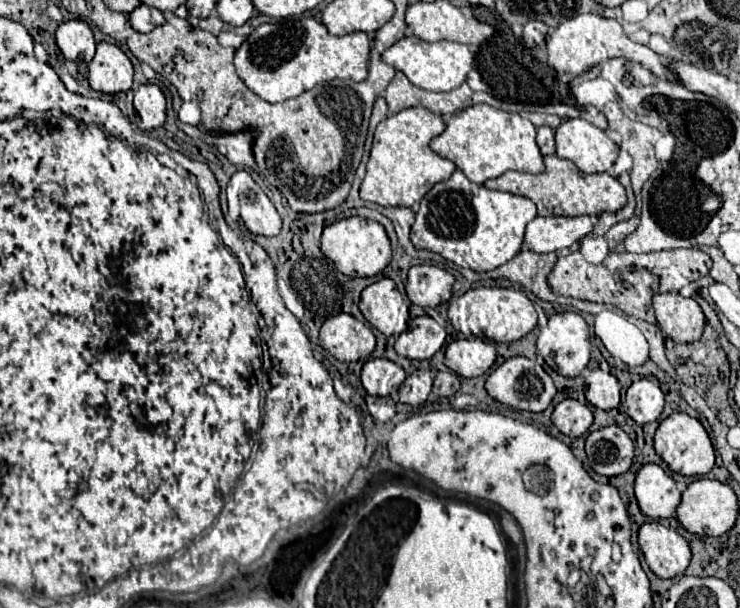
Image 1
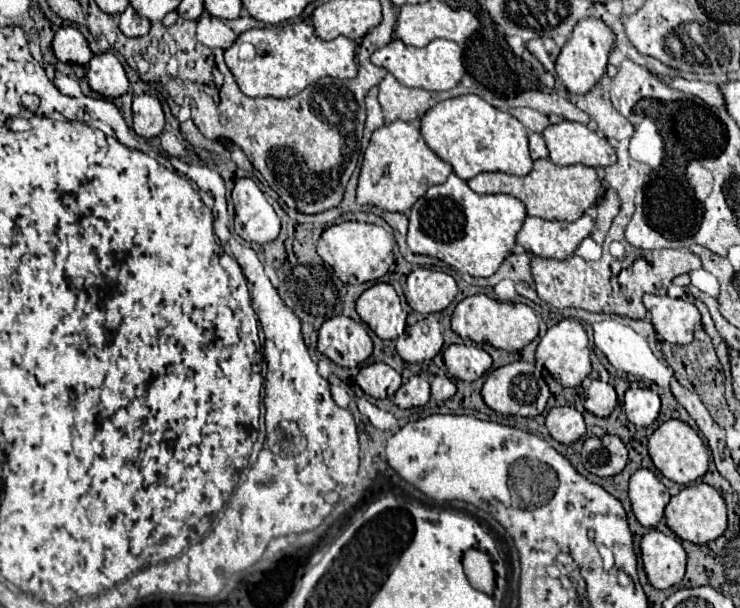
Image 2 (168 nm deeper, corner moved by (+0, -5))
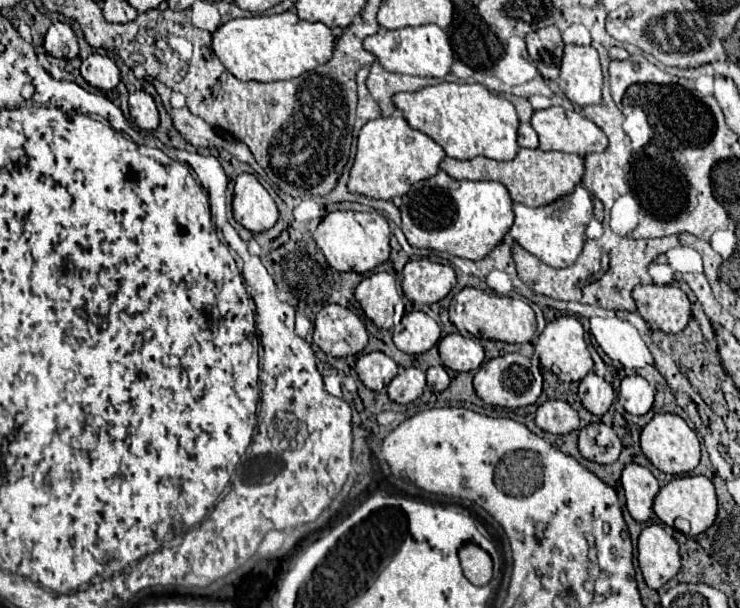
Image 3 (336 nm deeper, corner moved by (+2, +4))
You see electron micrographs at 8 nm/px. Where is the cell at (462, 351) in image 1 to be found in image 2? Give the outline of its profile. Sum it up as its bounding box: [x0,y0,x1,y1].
[442,346,492,382]

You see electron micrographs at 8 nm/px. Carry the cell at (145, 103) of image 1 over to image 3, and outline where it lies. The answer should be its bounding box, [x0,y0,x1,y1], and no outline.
[128,91,158,131]

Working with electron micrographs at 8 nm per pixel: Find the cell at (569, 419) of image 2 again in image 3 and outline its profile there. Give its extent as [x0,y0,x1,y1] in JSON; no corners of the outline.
[536,399,578,435]

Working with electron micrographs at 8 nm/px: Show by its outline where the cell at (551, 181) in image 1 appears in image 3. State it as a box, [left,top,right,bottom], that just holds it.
[440,149,584,207]

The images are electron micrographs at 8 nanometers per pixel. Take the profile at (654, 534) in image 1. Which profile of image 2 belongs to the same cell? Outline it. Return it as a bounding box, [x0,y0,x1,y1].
[640,530,686,590]

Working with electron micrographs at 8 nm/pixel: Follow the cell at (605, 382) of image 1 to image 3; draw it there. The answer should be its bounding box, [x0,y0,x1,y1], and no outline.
[578,373,614,417]

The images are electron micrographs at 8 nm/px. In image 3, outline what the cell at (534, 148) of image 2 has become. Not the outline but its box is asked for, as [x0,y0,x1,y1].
[518,123,538,149]

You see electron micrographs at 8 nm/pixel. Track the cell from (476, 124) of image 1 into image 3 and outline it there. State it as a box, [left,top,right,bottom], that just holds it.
[392,83,518,161]

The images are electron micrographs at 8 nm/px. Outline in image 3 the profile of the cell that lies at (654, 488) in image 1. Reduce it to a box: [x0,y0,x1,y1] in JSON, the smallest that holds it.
[620,463,660,523]

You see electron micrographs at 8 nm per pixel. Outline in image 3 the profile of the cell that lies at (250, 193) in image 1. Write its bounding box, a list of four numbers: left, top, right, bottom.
[234,173,278,233]

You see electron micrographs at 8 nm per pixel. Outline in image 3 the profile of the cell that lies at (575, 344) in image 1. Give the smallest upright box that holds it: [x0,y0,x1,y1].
[536,317,594,381]

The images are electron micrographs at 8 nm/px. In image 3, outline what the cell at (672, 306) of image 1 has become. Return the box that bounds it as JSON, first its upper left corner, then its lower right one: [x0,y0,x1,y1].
[632,285,690,333]

